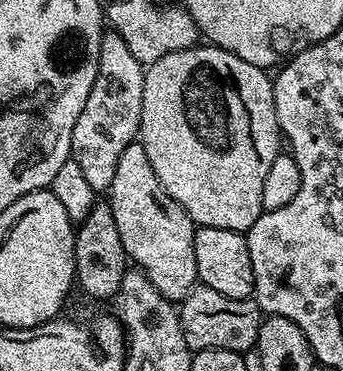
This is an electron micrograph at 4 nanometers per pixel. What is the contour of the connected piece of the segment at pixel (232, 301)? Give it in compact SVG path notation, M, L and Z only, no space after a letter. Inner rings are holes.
M197 283L179 301L178 311L186 346L193 352L201 352L203 348L221 348L243 354L256 347L262 313L255 299L226 298L226 294L218 294L218 290L210 290L204 284Z

